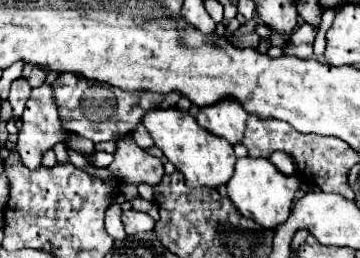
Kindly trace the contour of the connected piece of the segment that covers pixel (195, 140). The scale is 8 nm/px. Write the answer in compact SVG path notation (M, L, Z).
M177 109L149 111L149 115L145 115L143 119L143 125L151 133L155 145L163 151L163 155L177 167L177 171L183 173L185 183L189 187L217 189L219 185L227 183L233 177L233 169L237 161L233 153L233 145L225 143L225 139L217 139L215 135L209 135L209 131L199 127L189 113L181 113Z

